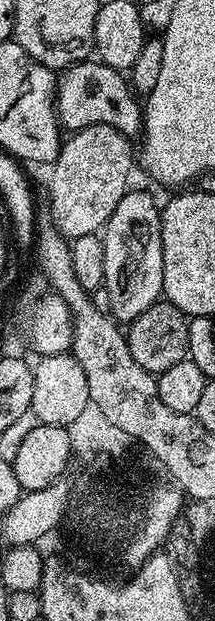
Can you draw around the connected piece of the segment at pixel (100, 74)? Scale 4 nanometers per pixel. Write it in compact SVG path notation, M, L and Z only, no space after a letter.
M101 62L90 63L73 64L57 77L56 107L59 125L71 133L76 133L81 128L115 127L126 137L137 137L144 128L144 108L127 77Z

